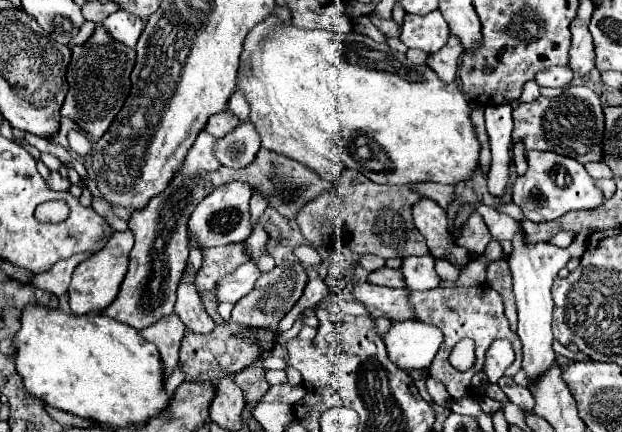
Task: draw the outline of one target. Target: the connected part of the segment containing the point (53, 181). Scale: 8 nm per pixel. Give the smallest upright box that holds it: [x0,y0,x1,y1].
[45,170,71,192]

